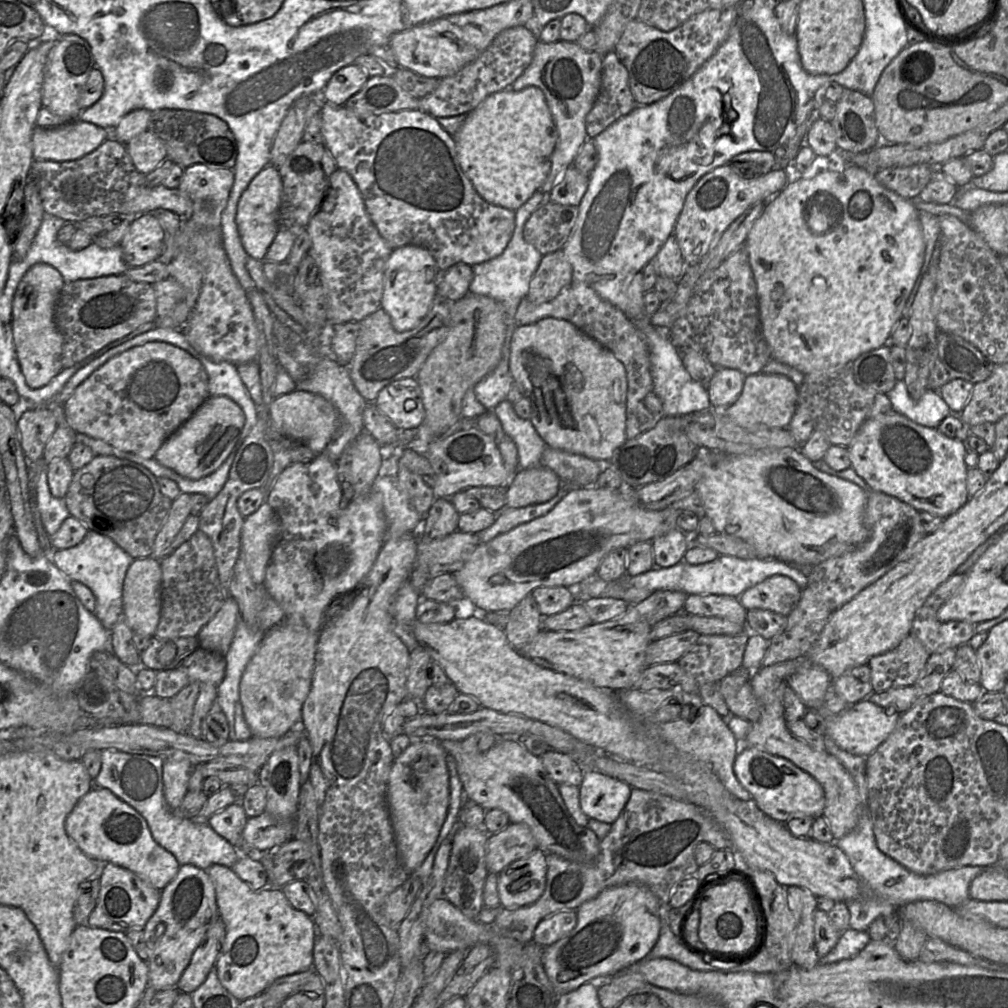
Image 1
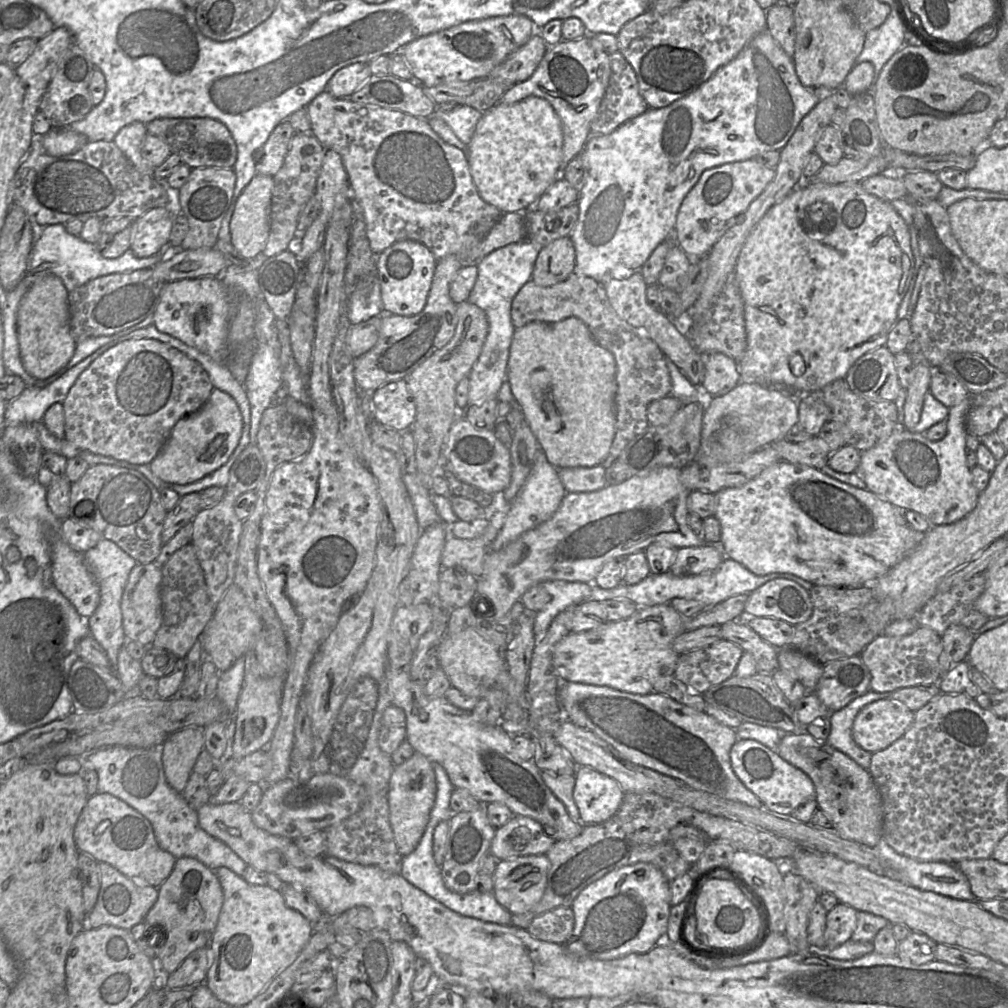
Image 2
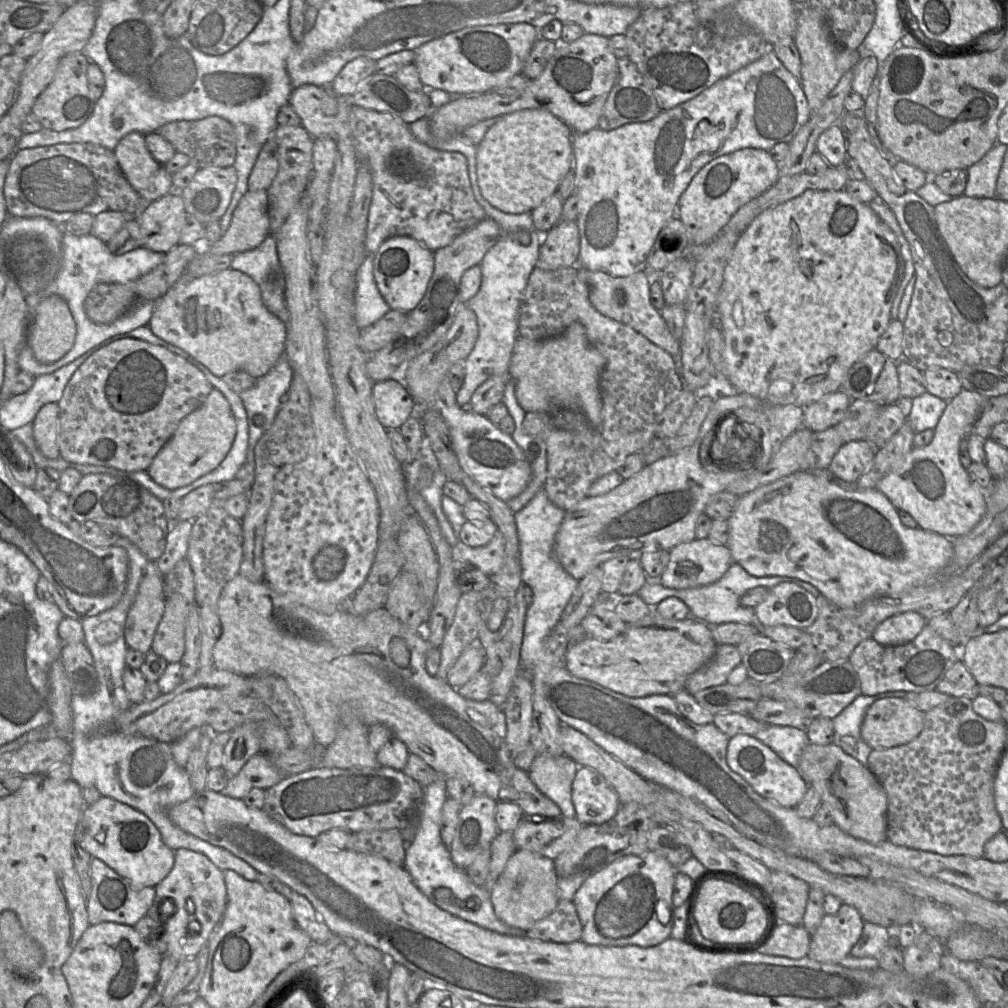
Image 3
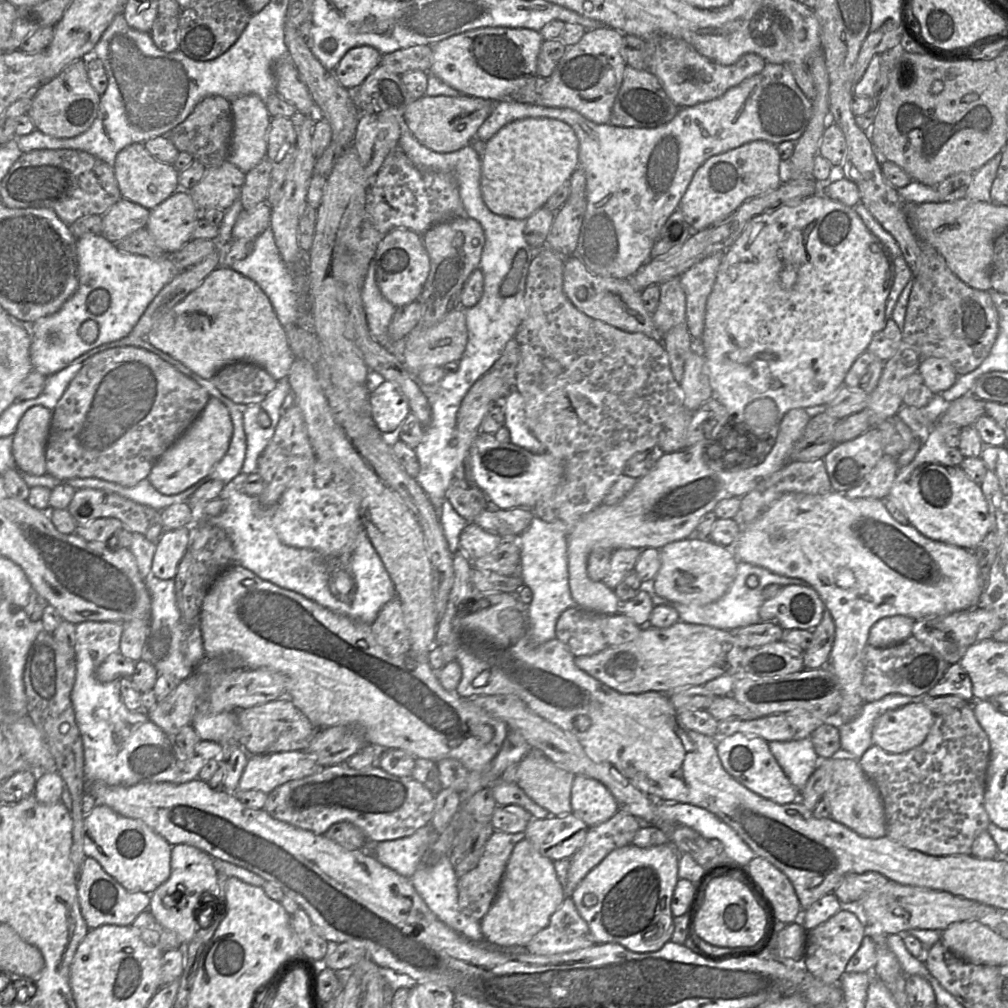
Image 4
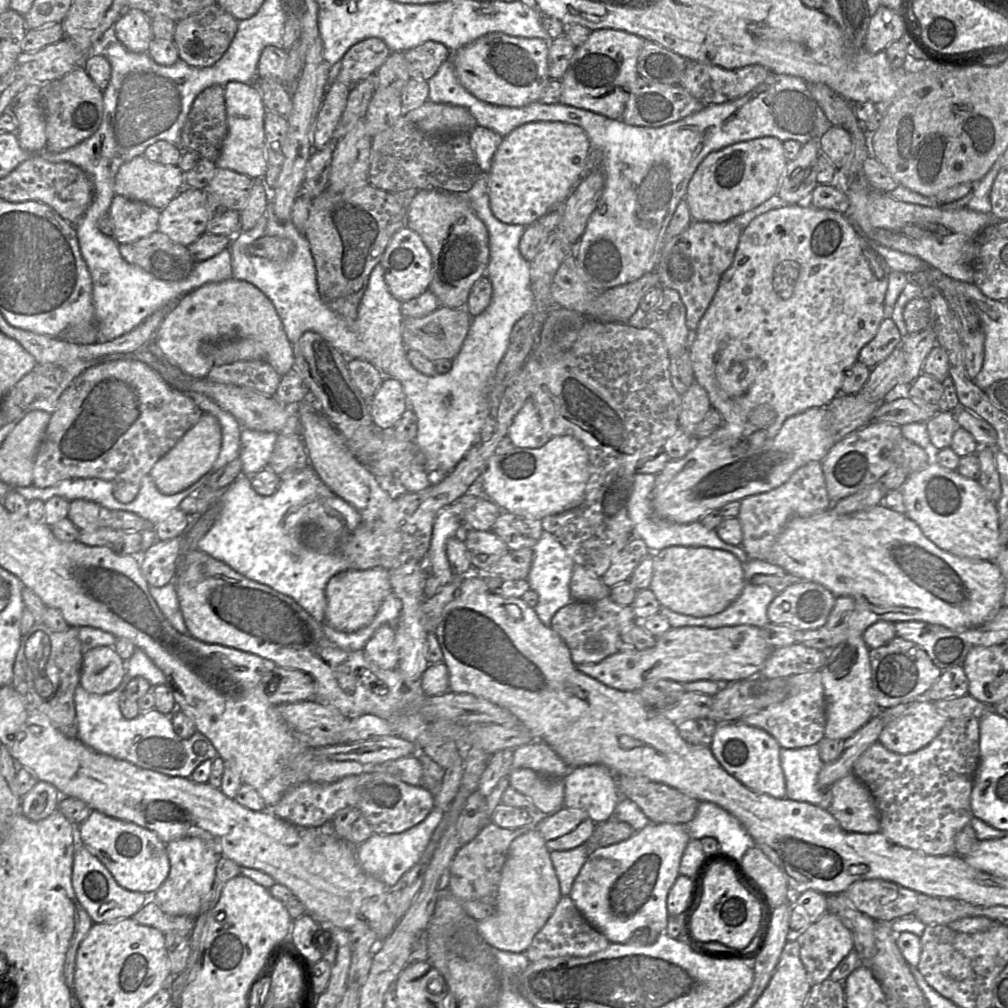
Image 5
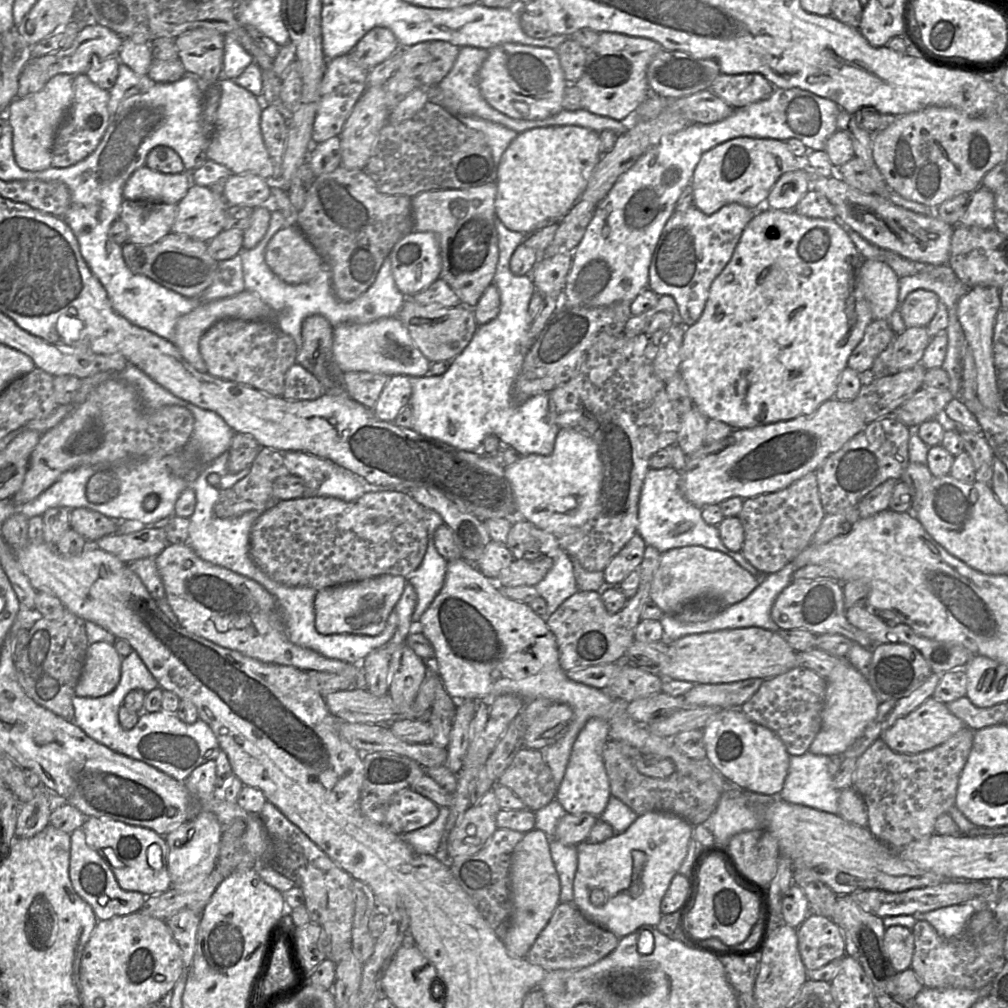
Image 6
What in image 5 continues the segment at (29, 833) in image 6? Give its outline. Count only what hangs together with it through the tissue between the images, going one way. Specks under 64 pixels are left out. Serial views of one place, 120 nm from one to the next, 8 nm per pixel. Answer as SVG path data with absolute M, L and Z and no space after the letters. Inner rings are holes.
M38 781L34 788L22 797L20 812L32 821L47 818L58 807L58 789L45 781Z

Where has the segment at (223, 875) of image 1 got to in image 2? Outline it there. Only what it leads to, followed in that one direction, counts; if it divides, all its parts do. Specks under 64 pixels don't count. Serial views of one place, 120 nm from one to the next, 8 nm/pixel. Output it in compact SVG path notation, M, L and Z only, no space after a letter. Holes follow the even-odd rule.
M227 867L214 870L223 890L223 904L209 947L212 964L205 985L231 1007L243 1006L290 966L308 943L314 925L286 905L281 891L248 883Z

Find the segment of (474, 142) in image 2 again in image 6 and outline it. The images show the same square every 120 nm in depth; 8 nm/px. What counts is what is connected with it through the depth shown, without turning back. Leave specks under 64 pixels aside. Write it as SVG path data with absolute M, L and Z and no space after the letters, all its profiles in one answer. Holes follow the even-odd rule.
M576 125L537 127L518 133L503 153L496 173L495 213L511 231L532 233L559 222L579 200L602 157L599 133Z

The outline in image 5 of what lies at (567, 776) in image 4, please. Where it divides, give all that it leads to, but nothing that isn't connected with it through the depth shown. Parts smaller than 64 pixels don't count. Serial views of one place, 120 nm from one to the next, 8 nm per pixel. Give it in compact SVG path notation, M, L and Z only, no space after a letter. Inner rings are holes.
M526 768L512 770L508 778L510 786L528 798L539 812L552 815L564 807L563 778L546 778Z

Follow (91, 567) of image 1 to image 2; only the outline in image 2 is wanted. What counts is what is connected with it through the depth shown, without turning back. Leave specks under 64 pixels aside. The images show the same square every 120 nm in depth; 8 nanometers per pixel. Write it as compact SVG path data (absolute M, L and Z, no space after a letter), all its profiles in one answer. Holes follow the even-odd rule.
M104 538L95 547L84 552L83 558L100 587L100 603L94 613L87 619L89 635L104 649L111 664L111 669L116 671L119 651L127 642L121 612L122 596L129 574L138 563L116 543Z

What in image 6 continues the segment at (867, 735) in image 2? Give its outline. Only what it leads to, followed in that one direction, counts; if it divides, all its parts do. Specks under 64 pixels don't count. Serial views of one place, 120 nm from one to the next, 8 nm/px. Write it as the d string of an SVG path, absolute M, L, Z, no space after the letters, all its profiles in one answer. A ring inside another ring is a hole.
M931 697L907 716L897 720L881 735L881 739L895 752L918 754L942 744L964 727L965 723L951 713L945 703Z

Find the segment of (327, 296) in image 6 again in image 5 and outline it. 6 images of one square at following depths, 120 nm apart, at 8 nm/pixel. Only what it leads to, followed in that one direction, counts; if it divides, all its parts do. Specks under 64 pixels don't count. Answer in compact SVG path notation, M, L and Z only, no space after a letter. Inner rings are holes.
M264 215L248 231L238 232L229 249L233 278L251 283L272 302L282 322L286 336L291 344L296 343L306 331L320 334L347 358L357 358L367 362L371 359L385 359L391 364L405 363L407 349L403 343L401 313L402 302L395 298L385 283L384 268L380 262L371 272L368 286L358 308L355 325L348 326L321 299L315 261L309 242L303 233L300 239L289 239L293 245L292 256L285 262L278 263L267 258L248 253L248 246L264 236L267 216Z

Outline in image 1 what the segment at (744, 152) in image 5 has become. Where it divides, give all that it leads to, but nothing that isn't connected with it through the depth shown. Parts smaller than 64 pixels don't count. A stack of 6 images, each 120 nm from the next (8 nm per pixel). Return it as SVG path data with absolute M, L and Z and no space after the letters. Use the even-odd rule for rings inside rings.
M728 164L717 167L702 176L686 195L673 232L685 262L685 267L699 262L731 223L749 206L759 201L768 202L773 196L778 194L788 182L789 179L786 171L780 168L774 168L754 178L744 178L736 173Z

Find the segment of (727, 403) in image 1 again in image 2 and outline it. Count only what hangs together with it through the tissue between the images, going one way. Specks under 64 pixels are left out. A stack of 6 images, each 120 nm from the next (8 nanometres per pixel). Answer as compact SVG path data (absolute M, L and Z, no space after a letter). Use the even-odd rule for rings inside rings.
M723 353L705 356L705 375L703 388L713 397L729 393L740 382L738 363Z

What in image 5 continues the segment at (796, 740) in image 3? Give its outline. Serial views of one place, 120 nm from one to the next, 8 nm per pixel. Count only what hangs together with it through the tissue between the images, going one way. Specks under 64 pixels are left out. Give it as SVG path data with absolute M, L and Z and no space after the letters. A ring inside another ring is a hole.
M818 745L797 749L781 748L780 762L786 784L786 798L798 802L807 802L818 806L821 801L821 789L818 787L818 774L823 767Z

